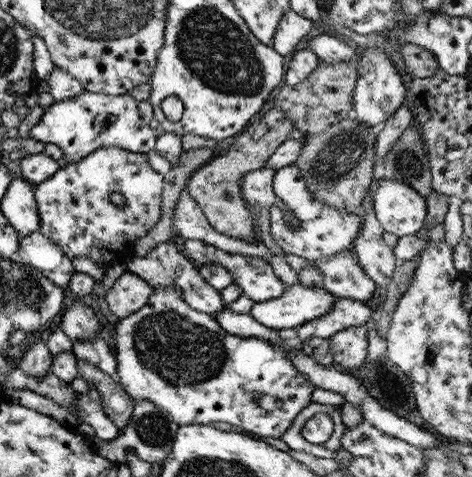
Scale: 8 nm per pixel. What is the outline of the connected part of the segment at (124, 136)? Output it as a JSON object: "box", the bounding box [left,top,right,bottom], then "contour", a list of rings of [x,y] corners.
{"box":[30,91,157,164],"contour":[[[82,91],[75,97],[54,101],[44,108],[38,123],[30,129],[30,138],[57,145],[66,164],[75,162],[102,146],[118,146],[132,153],[148,153],[157,136],[153,125],[146,125],[136,109],[137,102],[128,94],[116,96]]]}

